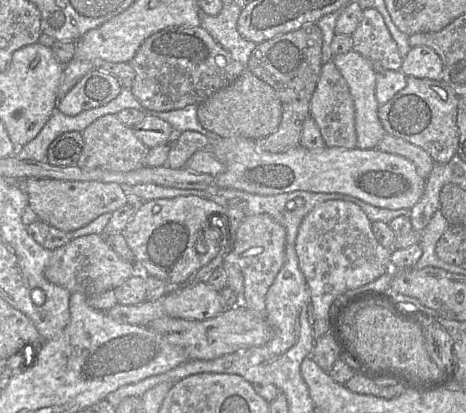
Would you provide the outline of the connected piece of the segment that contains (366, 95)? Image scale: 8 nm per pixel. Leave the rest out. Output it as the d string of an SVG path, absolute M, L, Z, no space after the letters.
M352 49L346 53L333 56L332 61L346 80L353 99L357 135L356 147L362 150L376 149L386 134L378 117L379 103L375 96L376 72L364 57Z

